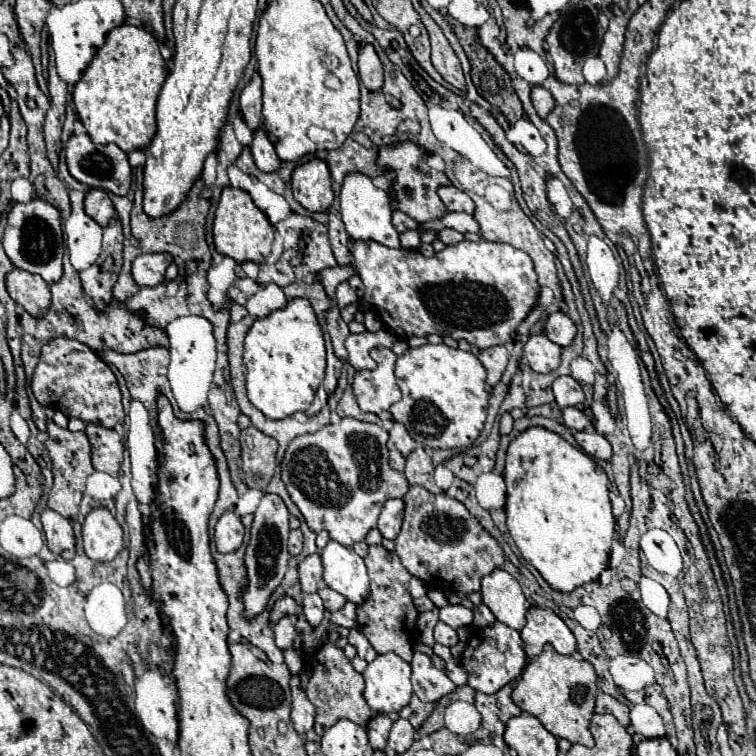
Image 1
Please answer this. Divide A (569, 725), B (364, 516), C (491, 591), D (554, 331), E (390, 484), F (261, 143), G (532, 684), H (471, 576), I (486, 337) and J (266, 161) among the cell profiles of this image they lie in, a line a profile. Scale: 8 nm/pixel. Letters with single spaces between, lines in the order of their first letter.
A G
B E
C
D
F J
H
I

